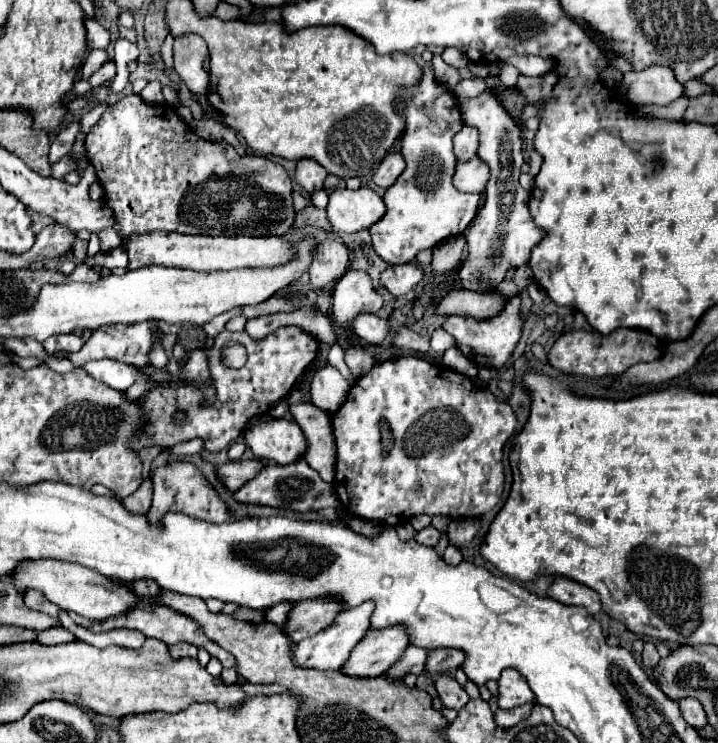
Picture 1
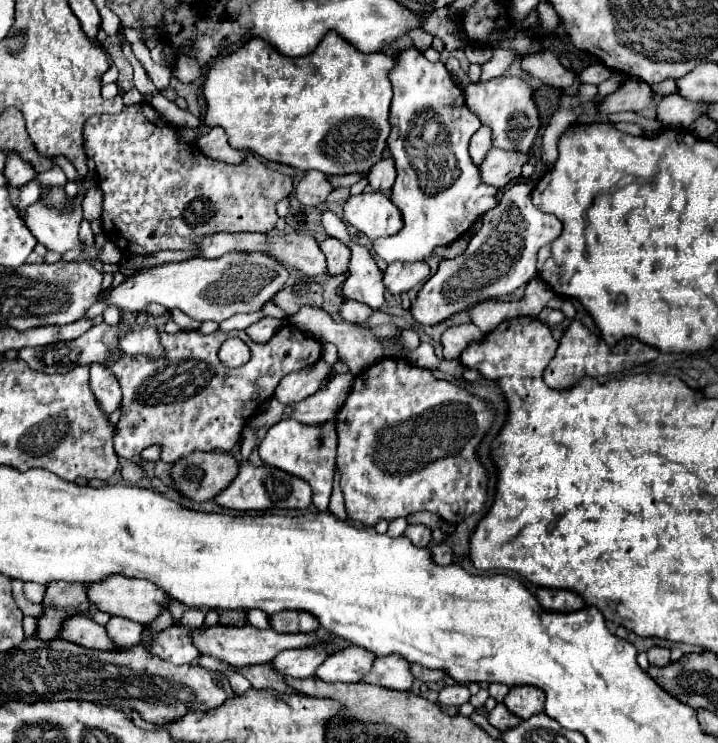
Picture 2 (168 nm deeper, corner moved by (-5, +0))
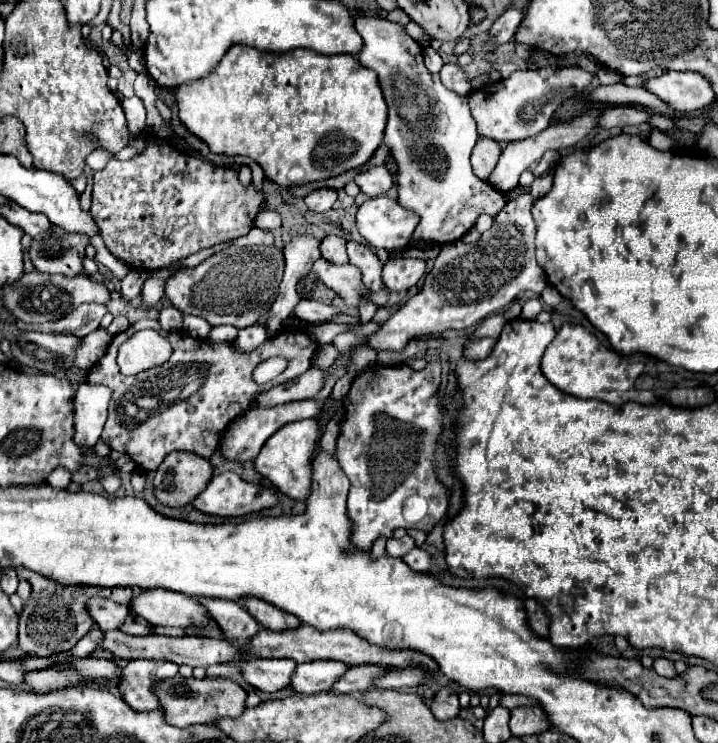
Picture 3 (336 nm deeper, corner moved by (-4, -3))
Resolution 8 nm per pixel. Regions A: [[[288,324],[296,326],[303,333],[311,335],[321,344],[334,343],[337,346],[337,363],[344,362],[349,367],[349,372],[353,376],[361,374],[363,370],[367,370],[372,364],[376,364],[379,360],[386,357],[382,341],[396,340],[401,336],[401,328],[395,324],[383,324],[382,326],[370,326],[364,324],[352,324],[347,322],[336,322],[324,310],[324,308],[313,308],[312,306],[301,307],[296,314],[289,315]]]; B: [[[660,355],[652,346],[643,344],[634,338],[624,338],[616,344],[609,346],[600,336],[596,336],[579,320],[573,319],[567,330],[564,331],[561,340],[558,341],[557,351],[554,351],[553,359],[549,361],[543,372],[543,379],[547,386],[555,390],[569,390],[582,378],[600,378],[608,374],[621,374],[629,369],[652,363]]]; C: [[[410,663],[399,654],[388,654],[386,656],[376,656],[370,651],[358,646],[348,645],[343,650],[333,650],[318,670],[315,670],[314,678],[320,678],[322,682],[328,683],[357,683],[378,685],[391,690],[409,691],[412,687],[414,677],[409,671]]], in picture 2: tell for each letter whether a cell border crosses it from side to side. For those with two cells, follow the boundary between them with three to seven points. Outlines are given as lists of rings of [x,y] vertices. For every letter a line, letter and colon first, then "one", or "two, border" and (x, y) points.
A: one
B: one
C: two, border (376, 656), (368, 672), (360, 681)

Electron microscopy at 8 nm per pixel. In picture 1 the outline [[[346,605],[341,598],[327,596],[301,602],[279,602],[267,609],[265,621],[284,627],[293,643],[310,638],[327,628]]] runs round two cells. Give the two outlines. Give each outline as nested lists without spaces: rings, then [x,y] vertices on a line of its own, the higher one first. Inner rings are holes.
[[[327,596],[295,603],[285,622],[285,632],[293,643],[310,638],[327,628],[346,605],[341,598]]]
[[[289,601],[279,602],[278,605],[271,606],[267,609],[265,621],[273,622],[273,624],[277,624],[280,627],[285,626],[285,622],[287,622],[287,615],[294,606],[295,603]]]

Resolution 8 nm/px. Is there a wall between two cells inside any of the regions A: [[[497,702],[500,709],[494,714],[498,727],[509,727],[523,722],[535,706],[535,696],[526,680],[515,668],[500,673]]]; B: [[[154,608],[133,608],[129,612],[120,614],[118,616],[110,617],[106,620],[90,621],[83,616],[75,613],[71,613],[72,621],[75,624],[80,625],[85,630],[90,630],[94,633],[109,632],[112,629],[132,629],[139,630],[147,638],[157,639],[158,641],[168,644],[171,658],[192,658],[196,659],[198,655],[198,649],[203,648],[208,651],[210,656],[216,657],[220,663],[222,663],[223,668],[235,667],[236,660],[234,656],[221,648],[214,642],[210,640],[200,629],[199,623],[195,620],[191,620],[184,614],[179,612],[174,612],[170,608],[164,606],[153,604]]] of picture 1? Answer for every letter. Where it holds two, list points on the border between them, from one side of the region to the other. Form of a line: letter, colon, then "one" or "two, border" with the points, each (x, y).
A: two, border (534, 701), (527, 701), (524, 704), (500, 709)
B: two, border (169, 647), (173, 643), (184, 641), (192, 643), (198, 648)

